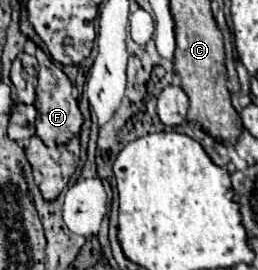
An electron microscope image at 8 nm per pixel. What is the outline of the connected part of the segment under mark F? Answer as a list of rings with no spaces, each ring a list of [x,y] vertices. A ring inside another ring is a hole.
[[[37,48],[37,62],[39,62],[39,84],[37,84],[37,136],[45,142],[45,146],[61,146],[69,142],[73,136],[79,136],[81,126],[83,126],[83,114],[77,106],[77,100],[73,98],[73,84],[65,76],[65,72],[43,52]],[[39,86],[41,92],[39,94]]]

